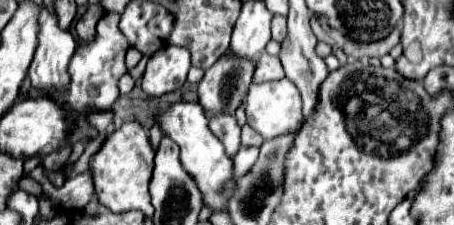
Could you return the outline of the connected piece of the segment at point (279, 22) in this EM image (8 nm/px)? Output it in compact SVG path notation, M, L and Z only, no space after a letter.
M275 16L271 30L273 30L273 40L283 42L287 36L287 20L283 16Z

